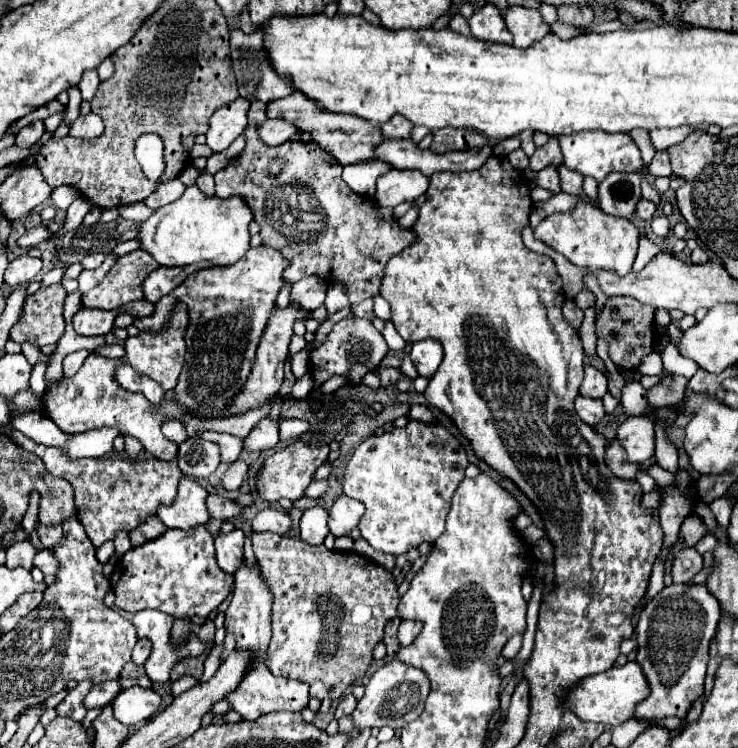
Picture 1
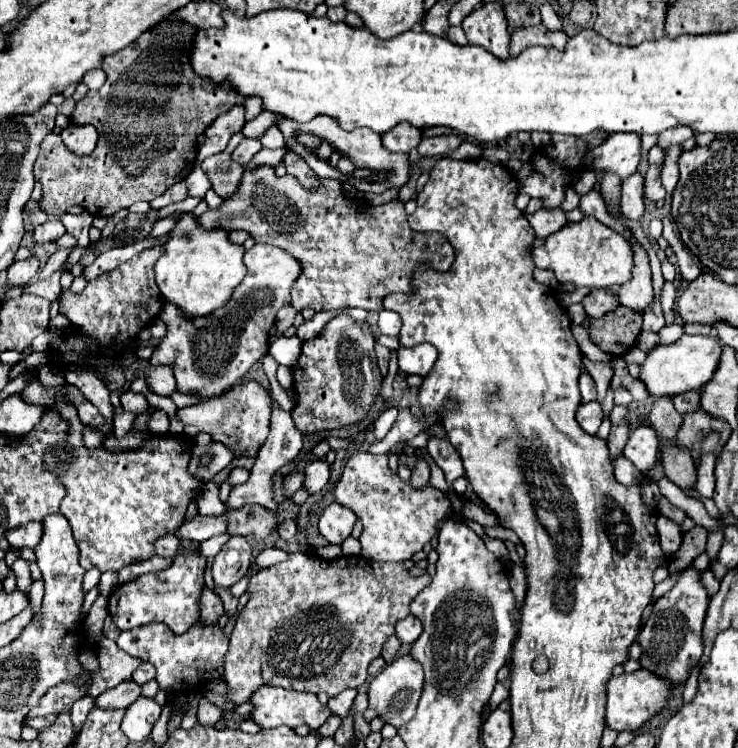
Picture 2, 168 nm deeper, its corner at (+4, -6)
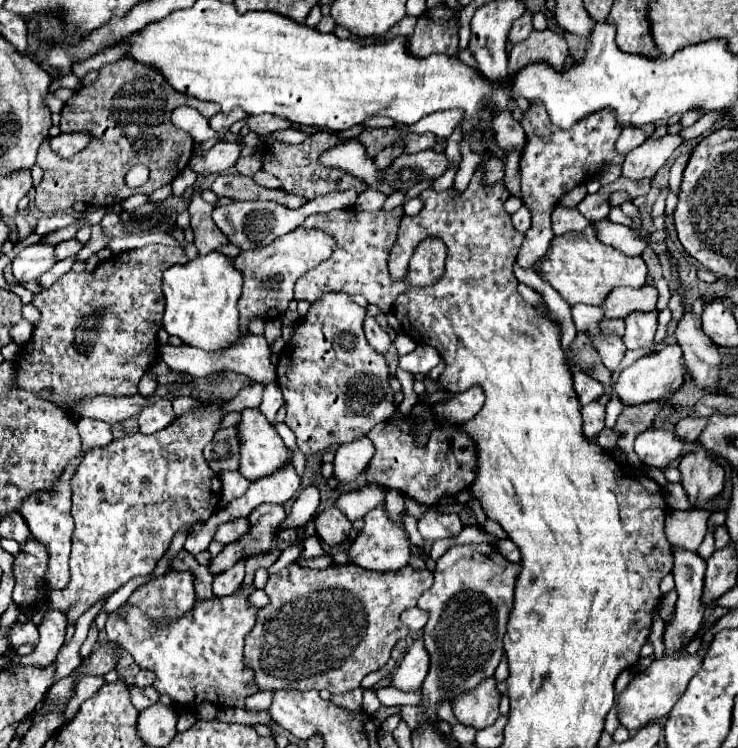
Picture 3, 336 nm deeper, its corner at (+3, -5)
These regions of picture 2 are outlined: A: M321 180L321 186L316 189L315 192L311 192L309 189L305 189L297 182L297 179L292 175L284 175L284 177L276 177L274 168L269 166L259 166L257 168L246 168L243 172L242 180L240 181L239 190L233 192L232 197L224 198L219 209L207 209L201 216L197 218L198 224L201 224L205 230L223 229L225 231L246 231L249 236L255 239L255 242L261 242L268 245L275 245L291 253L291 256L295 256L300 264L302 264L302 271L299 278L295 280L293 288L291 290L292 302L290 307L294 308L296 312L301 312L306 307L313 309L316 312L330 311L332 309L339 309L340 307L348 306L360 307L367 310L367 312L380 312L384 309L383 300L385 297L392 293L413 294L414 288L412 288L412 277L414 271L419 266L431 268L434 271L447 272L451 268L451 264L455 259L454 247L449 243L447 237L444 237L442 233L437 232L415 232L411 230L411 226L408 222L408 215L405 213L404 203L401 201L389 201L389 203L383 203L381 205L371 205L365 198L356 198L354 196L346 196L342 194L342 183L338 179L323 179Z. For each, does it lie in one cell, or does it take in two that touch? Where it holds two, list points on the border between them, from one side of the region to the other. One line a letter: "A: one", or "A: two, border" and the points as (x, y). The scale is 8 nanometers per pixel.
A: one

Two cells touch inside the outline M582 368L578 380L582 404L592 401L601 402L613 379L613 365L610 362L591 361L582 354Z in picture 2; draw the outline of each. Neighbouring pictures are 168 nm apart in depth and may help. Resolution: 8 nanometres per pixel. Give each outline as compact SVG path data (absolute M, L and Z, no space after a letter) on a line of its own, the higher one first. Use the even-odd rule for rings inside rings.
M582 354L582 368L593 378L598 393L597 402L605 398L607 388L611 385L614 367L610 362L591 361Z
M584 369L579 376L578 387L582 396L582 404L598 399L598 393L593 378L589 376L589 373L586 373Z

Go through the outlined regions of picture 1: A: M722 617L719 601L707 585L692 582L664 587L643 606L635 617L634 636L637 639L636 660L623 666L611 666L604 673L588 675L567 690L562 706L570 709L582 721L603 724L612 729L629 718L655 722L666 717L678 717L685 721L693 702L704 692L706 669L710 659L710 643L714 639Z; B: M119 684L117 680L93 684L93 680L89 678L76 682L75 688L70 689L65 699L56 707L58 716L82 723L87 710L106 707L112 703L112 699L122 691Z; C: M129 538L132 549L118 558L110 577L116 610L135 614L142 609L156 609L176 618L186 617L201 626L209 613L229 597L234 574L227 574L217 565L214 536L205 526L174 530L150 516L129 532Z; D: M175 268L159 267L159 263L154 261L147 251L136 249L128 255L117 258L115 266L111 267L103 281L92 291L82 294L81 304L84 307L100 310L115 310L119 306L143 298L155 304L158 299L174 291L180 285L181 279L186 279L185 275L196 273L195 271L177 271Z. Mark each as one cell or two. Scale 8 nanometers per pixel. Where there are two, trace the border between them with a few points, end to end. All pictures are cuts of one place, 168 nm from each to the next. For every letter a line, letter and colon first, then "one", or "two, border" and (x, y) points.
A: two, border (636, 659), (646, 679), (649, 691), (648, 695), (634, 707), (632, 717)
B: two, border (93, 684), (82, 699), (82, 704), (87, 709)
C: two, border (168, 528), (155, 538), (132, 547)
D: two, border (158, 267), (142, 281), (141, 290), (144, 297)

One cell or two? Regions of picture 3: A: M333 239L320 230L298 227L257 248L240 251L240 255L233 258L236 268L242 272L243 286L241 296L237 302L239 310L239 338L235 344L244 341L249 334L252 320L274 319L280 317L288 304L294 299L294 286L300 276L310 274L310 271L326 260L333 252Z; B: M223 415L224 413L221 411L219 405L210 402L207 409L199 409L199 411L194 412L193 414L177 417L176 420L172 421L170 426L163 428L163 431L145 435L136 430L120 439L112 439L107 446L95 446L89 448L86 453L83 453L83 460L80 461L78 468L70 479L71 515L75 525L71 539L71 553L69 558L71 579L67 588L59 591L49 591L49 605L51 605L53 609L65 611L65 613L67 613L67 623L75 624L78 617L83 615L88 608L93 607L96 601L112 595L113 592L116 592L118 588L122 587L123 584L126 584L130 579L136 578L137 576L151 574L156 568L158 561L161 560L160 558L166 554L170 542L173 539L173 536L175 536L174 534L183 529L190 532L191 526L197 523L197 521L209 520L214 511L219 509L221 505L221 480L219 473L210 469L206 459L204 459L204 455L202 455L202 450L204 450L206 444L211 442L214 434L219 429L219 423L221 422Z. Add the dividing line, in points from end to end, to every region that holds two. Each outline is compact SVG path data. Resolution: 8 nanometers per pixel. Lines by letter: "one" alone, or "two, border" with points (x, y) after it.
A: one
B: one

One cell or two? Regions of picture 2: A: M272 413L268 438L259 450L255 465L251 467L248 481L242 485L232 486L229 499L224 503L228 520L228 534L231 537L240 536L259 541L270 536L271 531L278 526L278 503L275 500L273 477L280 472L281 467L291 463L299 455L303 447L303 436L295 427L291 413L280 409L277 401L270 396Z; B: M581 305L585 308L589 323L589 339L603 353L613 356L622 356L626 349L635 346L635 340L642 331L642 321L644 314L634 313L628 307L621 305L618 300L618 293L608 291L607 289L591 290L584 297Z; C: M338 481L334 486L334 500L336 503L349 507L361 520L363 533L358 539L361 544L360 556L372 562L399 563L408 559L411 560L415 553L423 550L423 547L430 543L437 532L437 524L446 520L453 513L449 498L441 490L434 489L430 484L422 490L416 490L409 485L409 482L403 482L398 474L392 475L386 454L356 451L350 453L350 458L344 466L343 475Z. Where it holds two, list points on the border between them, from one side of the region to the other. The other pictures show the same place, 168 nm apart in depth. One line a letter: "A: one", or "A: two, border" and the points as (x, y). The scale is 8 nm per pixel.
A: two, border (226, 511), (240, 508), (245, 504), (257, 503), (275, 512)
B: two, border (620, 304), (612, 311), (600, 317), (590, 319)
C: one

